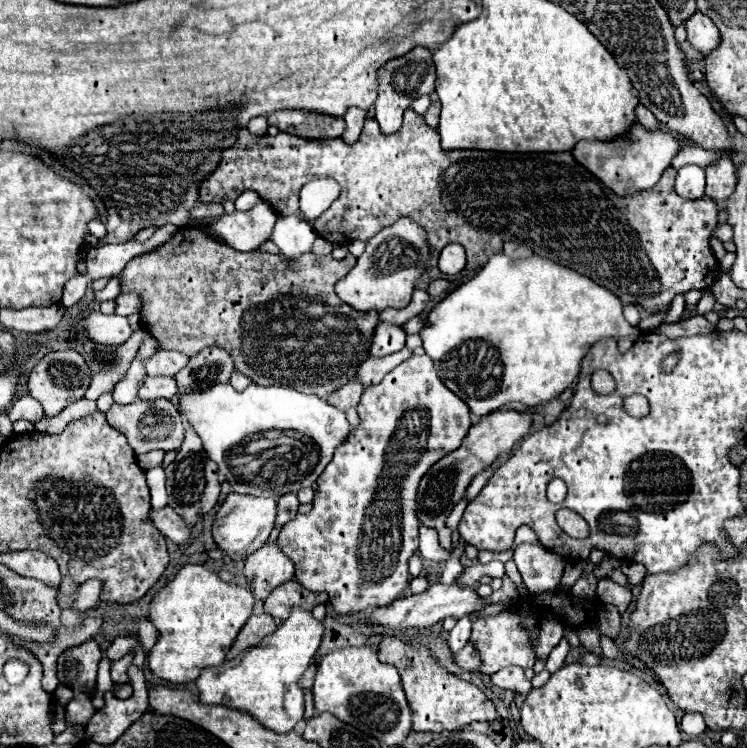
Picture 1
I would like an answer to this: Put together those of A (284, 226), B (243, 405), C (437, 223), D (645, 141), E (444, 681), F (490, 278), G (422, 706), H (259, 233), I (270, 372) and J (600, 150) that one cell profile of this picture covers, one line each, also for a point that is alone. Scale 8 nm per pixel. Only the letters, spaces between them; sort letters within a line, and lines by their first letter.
A
B
C
D J
E G
F
H
I

